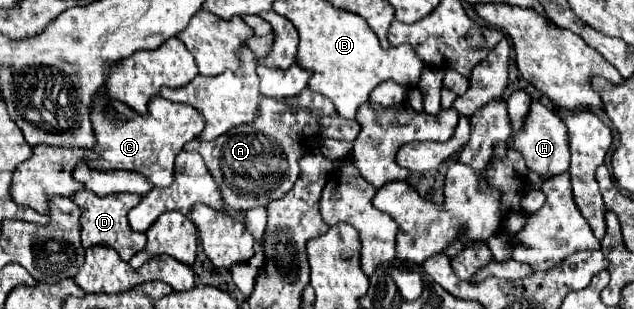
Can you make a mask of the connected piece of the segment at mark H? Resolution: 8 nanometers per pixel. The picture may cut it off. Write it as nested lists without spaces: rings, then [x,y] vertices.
[[[531,101],[529,113],[523,121],[523,127],[515,135],[511,135],[507,145],[511,145],[513,151],[521,153],[527,167],[537,175],[543,175],[543,173],[559,175],[559,173],[569,169],[569,133],[567,133],[567,127],[559,115],[555,115],[551,109],[547,109],[539,101]]]

